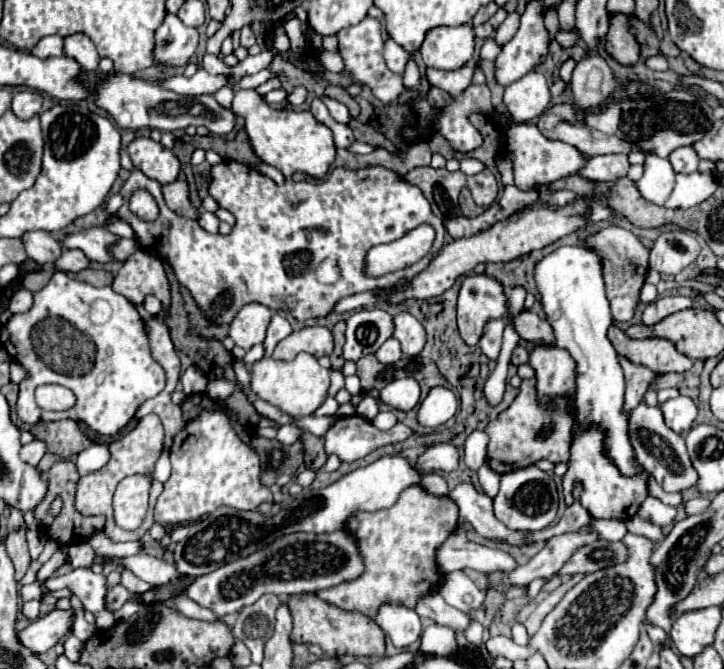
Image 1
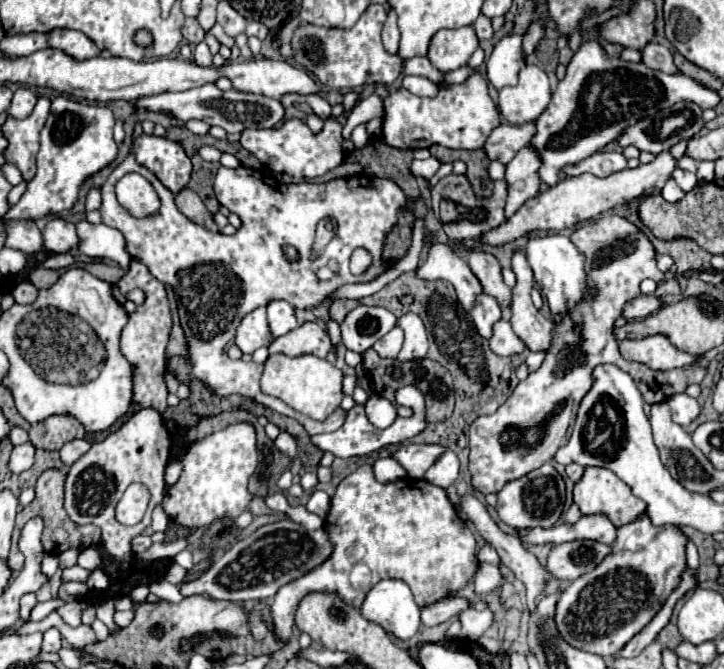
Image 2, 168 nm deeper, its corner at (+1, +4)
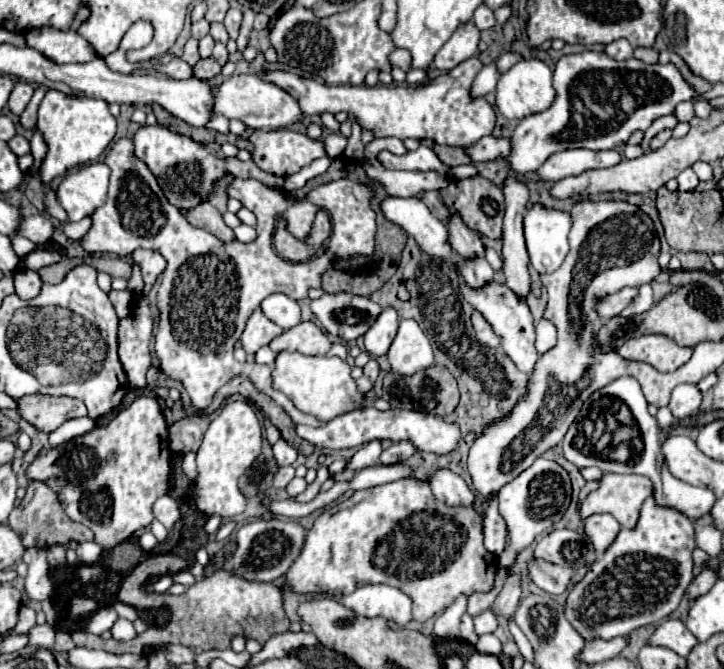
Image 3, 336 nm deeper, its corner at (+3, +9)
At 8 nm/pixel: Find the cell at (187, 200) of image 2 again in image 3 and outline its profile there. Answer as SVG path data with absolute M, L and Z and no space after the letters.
M202 202L200 206L196 206L194 210L186 212L186 220L194 226L194 228L202 228L212 232L218 240L222 242L232 242L234 240L234 232L232 228L228 228L222 220L222 214L210 204L210 202Z

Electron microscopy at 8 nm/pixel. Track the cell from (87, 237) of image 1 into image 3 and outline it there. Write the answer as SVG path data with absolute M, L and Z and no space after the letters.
M36 214L36 216L24 216L18 224L16 234L32 240L34 244L44 244L44 242L50 240L52 230L54 230L52 222L46 216Z

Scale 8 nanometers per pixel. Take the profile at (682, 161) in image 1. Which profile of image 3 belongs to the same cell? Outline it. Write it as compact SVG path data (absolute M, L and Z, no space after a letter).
M692 168L682 170L676 180L678 180L678 184L680 184L680 188L678 188L680 192L692 192L692 190L696 190L696 186L698 186L698 182L700 182Z

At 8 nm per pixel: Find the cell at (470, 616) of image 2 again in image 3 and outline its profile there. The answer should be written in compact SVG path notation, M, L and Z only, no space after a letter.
M486 610L474 618L474 626L476 626L476 634L490 634L498 628L498 620L490 610Z

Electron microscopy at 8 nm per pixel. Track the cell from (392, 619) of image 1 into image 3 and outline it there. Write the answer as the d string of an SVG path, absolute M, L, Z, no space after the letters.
M388 584L360 586L340 602L366 618L384 616L398 626L406 626L412 620L412 600L404 592Z

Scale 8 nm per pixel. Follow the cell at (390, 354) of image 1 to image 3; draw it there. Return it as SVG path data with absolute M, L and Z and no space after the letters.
M384 308L376 318L376 324L362 336L364 346L372 356L384 356L398 330L398 312L394 308Z

